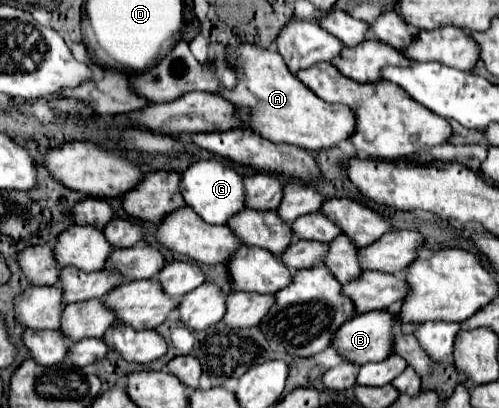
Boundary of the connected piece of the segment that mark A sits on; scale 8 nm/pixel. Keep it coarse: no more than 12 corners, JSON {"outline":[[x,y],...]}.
{"outline":[[236,49],[222,91],[264,139],[318,151],[356,131],[278,51]]}

